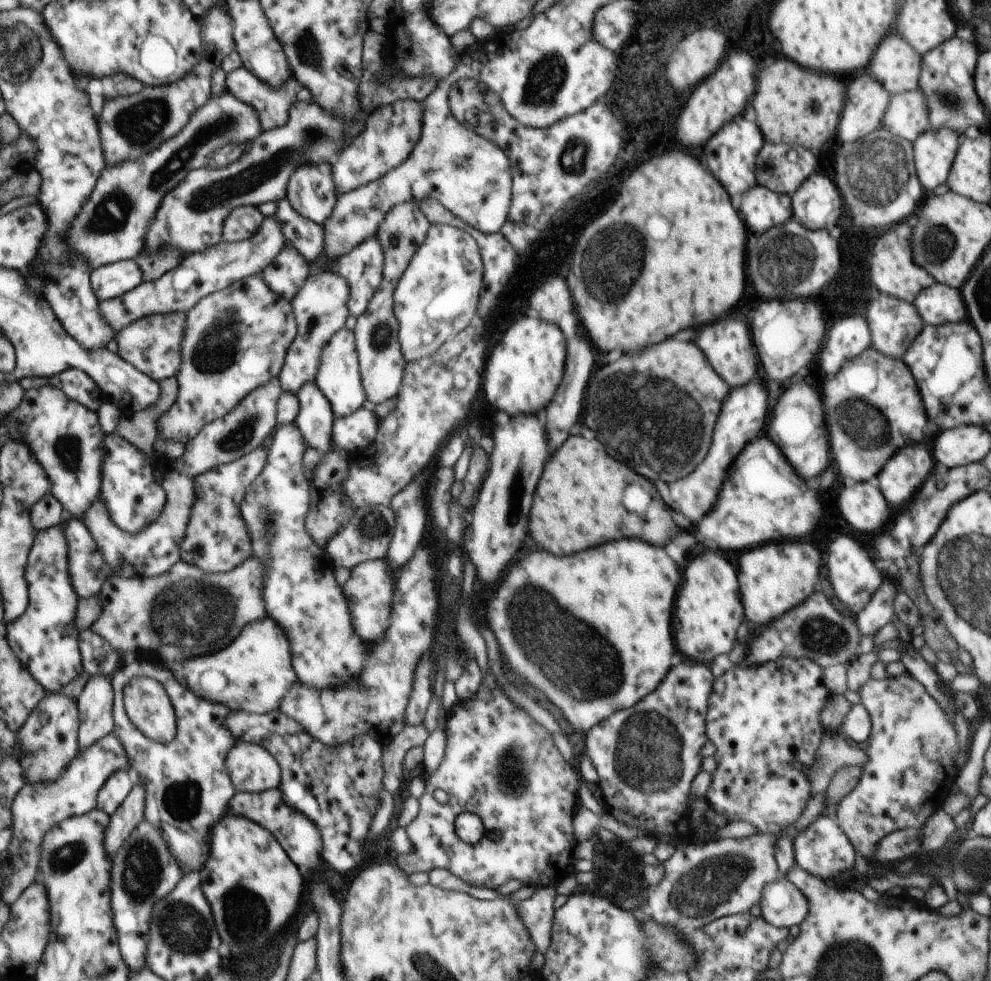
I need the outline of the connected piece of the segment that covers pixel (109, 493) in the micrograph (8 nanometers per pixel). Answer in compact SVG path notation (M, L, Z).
M107 434L104 437L104 486L99 496L108 510L108 516L120 524L126 532L138 534L142 528L152 524L166 502L164 490L154 482L152 476L152 458L142 450L130 446L119 434Z

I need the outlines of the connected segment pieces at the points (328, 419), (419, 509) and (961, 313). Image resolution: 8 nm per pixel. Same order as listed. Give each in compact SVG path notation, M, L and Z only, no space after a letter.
M308 382L297 392L299 413L295 424L305 438L307 446L328 454L334 450L332 446L333 415L330 403L316 386L315 382Z
M418 476L390 504L396 516L394 538L386 554L392 572L402 570L408 558L414 556L414 550L418 548L424 530L428 526L426 508L424 508L424 484L426 484L426 476Z
M936 283L924 288L913 302L924 325L941 325L967 320L968 310L961 290Z

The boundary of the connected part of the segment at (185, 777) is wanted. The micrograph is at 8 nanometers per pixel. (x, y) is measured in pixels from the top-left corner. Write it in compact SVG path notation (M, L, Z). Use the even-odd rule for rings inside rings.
M150 662L126 664L114 672L110 679L115 692L113 733L128 754L130 768L134 768L140 776L140 782L146 784L145 819L160 830L166 848L183 871L186 868L200 870L208 856L208 830L225 815L228 804L236 794L225 763L226 755L236 742L224 724L229 714L228 706L196 696L196 693L180 684L170 670ZM132 676L157 680L171 698L178 724L178 736L172 740L172 748L166 748L166 744L158 744L144 736L128 718L124 710L124 686Z

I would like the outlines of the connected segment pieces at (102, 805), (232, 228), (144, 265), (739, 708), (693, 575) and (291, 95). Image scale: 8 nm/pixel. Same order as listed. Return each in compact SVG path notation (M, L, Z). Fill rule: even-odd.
M127 770L114 772L100 787L97 808L108 815L114 814L122 806L127 796L134 790L135 783Z
M258 206L236 207L224 223L223 241L238 243L250 239L263 226L264 217Z
M169 246L160 247L152 252L146 248L137 256L137 264L143 270L144 281L158 280L163 274L171 273L181 264L188 252L174 250Z
M778 658L776 660L768 661L766 664L752 664L752 666L736 666L736 668L730 668L726 674L715 677L714 686L712 686L712 694L710 694L710 702L708 702L708 712L706 713L706 736L708 740L716 746L716 754L714 754L714 760L716 760L716 771L712 773L712 784L705 794L705 798L708 799L710 808L725 817L728 823L732 822L748 822L752 826L758 828L757 832L762 834L780 834L782 830L786 830L790 824L794 824L800 814L804 812L806 803L812 796L812 790L810 790L810 782L806 778L806 770L809 766L814 764L816 760L816 750L820 746L820 740L822 740L822 734L826 731L822 725L821 712L826 707L827 699L832 695L830 690L824 686L824 680L822 680L822 672L824 668L818 666L814 660L810 658ZM794 762L800 762L803 764L804 769L798 770L794 768L792 764Z
M706 552L696 556L682 572L682 586L674 602L674 640L676 648L700 662L710 662L718 654L728 654L735 646L736 632L744 618L744 608L740 600L740 584L736 570L716 552Z
M244 66L228 72L225 82L228 94L230 90L233 95L236 92L240 102L246 103L248 100L248 104L256 109L264 131L282 128L288 122L290 107L300 90L300 84L294 77L290 77L280 88L272 88L270 84L252 76Z

